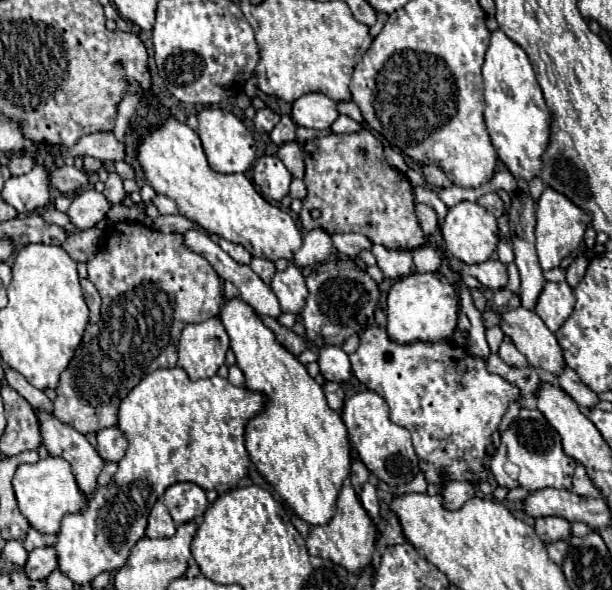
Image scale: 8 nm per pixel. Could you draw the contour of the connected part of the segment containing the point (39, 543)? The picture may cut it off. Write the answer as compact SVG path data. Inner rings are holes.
M30 528L28 536L24 538L24 548L28 552L32 552L34 548L42 548L42 546L54 546L56 544L56 536L54 534L40 534L38 530Z

